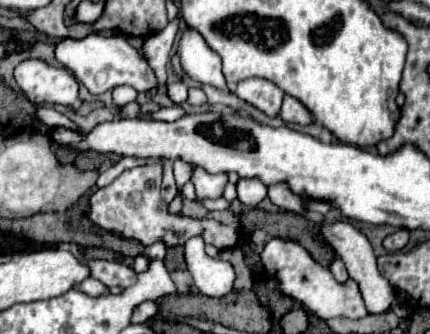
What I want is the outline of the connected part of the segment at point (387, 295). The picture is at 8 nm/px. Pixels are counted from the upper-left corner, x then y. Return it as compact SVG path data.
M323 222L321 232L323 232L323 238L335 248L337 256L345 262L349 278L359 284L359 292L361 292L363 300L367 302L369 314L373 314L373 316L385 314L391 308L391 302L395 298L395 288L377 270L377 258L373 254L369 240L357 228L353 228L349 222Z

